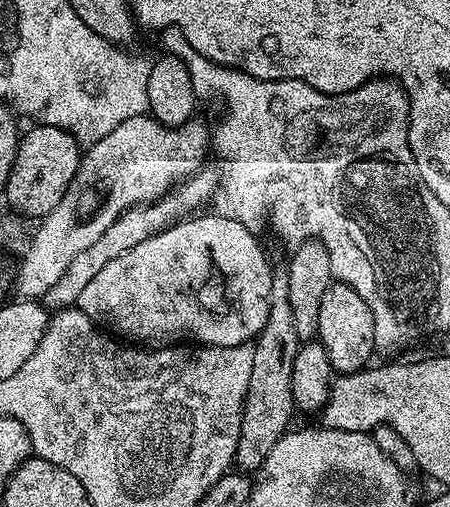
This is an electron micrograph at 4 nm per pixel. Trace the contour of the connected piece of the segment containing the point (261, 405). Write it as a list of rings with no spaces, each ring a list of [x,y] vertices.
[[[278,267],[272,275],[268,319],[253,342],[252,379],[248,379],[240,439],[236,447],[236,461],[243,470],[257,470],[262,464],[262,458],[268,455],[268,451],[272,451],[272,447],[276,447],[278,440],[291,428],[290,420],[296,414],[292,399],[292,363],[296,359],[299,344],[296,322],[292,320],[292,303],[288,303],[288,275],[285,268]]]

